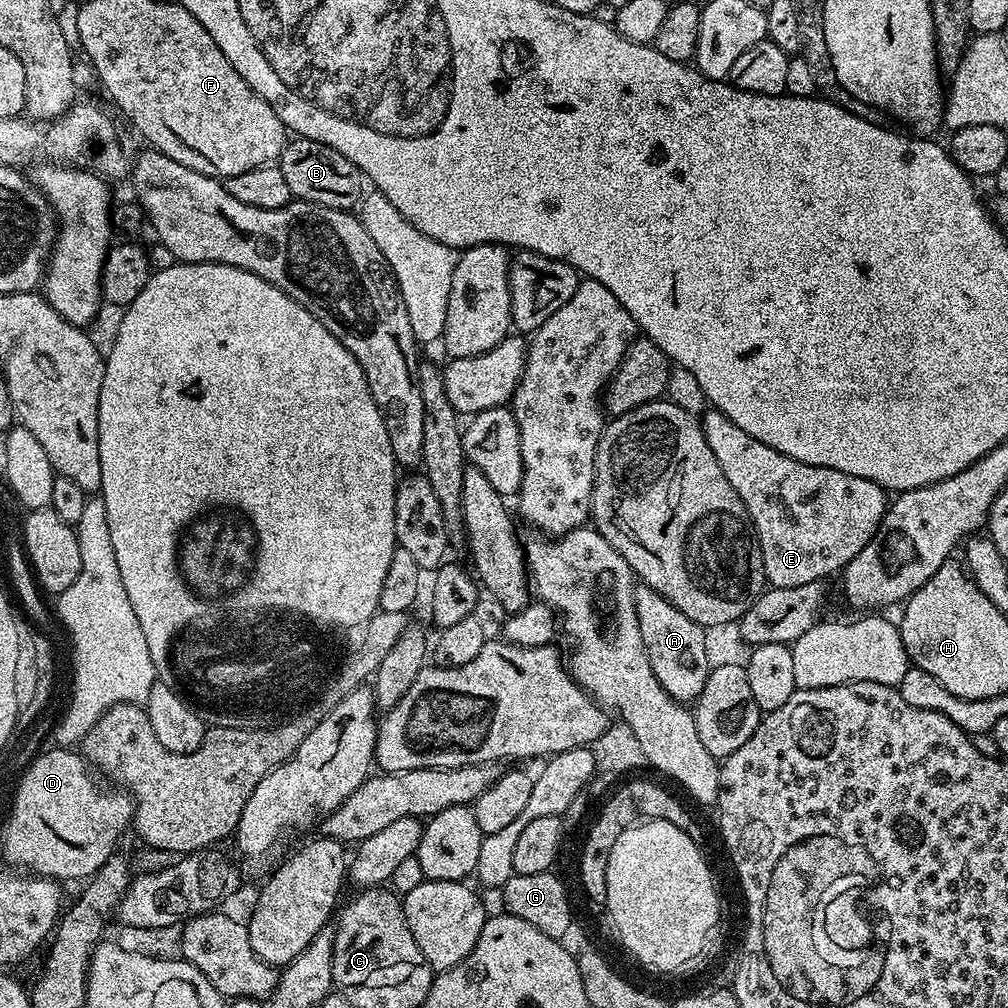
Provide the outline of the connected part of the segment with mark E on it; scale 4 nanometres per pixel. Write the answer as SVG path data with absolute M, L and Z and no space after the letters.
M715 410L703 413L700 420L726 474L726 482L738 490L738 498L752 519L752 530L760 543L765 581L773 588L806 586L806 582L827 581L839 573L874 538L888 511L890 496L885 489L866 478L842 474L826 466L798 462L762 442L750 438Z

